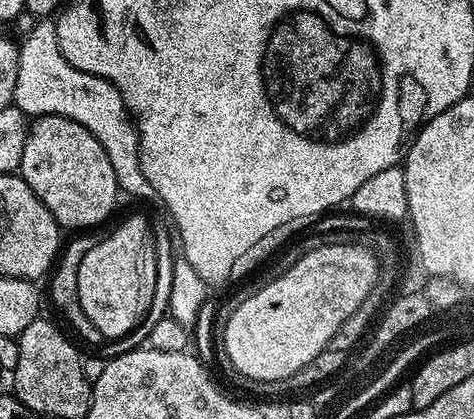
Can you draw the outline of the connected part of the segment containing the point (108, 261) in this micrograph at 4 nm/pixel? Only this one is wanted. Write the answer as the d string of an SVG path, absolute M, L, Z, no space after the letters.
M133 214L130 218L125 218L106 238L98 237L93 243L91 252L87 252L87 256L83 256L83 264L79 264L79 304L83 304L83 312L87 316L87 320L91 320L91 324L95 324L95 328L99 328L102 339L112 340L121 338L127 332L136 330L143 318L143 298L141 302L141 269L147 266L147 243L151 238L151 222L145 219L141 214Z

